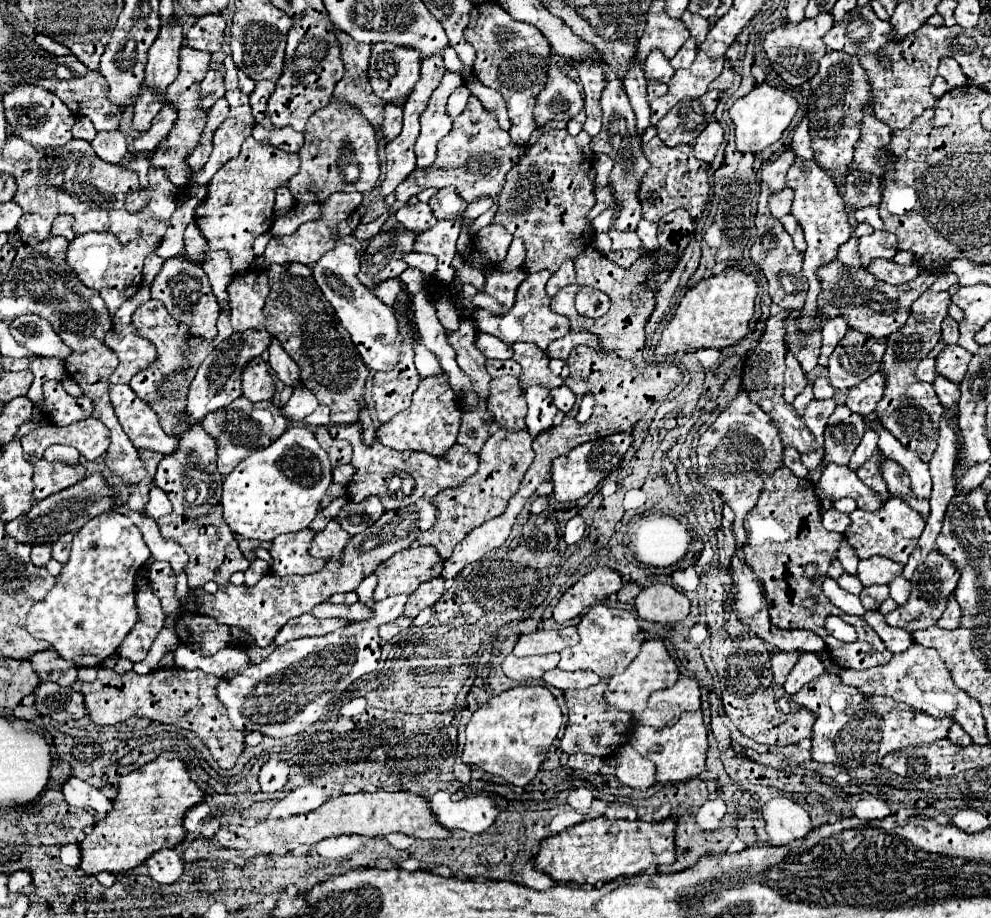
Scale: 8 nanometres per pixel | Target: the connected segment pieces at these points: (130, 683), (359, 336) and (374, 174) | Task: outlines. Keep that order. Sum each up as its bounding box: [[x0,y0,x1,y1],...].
[[81,668,245,768],[313,242,401,372],[287,100,381,204]]

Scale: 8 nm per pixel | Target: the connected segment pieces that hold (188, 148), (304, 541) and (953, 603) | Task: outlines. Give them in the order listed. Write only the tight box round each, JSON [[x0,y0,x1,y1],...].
[[151,46,211,188],[271,528,327,576],[937,596,961,630]]

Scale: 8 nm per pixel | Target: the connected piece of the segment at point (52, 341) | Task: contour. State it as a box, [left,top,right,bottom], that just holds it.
[9,316,71,360]

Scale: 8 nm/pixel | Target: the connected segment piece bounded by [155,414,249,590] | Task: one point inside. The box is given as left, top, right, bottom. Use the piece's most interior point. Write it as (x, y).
(189, 477)

